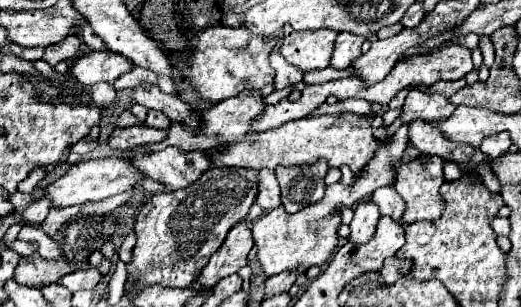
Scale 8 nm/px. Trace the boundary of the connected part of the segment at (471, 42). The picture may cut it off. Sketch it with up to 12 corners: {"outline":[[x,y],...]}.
{"outline":[[475,33],[454,38],[451,44],[462,44],[470,50],[480,48]]}

